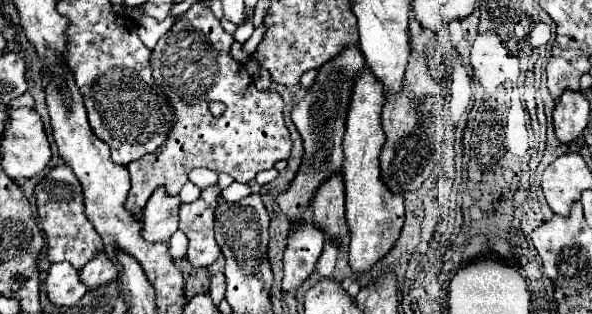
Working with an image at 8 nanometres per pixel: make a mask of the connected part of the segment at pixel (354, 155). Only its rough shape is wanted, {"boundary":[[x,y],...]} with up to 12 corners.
{"boundary":[[354,84],[342,166],[350,268],[364,276],[394,246],[404,198],[378,180],[384,94]]}

